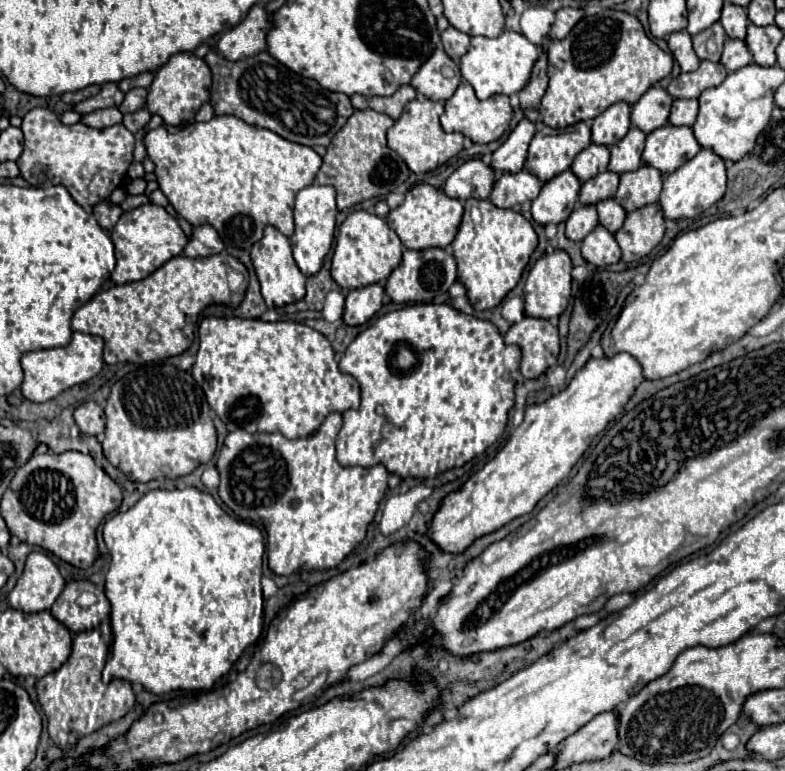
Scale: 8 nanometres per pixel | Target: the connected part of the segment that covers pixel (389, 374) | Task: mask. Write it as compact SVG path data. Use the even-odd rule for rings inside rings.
M412 304L412 306L404 306L400 310L388 312L384 316L380 316L376 322L372 322L366 330L362 330L352 344L346 348L344 356L340 358L338 368L344 374L350 374L358 380L360 390L362 390L362 404L358 410L348 410L342 414L344 424L338 432L336 438L336 460L340 466L362 466L362 468L370 468L376 464L386 466L388 472L398 474L400 478L412 476L412 478L434 478L440 476L446 470L452 468L460 468L466 462L470 462L474 456L482 454L488 446L492 446L504 432L506 428L506 420L508 420L508 412L514 406L514 386L516 386L516 378L518 378L518 366L520 366L520 348L518 346L508 346L504 344L500 332L496 330L496 326L488 320L478 320L474 316L466 316L458 310L454 310L448 304Z

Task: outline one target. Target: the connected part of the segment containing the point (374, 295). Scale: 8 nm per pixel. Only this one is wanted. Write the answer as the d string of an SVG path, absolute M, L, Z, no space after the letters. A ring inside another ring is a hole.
M370 284L358 290L350 290L344 306L344 324L362 326L366 324L382 306L384 288L380 284Z

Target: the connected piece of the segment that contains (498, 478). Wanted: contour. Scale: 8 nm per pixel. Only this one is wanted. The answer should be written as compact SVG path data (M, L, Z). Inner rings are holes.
M622 352L614 358L590 358L570 380L570 384L560 390L558 394L552 394L548 400L540 404L530 404L524 410L524 420L514 432L510 434L506 446L492 458L482 470L470 476L470 480L458 490L448 494L442 500L440 510L434 514L430 526L432 540L444 550L444 552L464 552L476 538L490 534L510 520L532 512L536 502L544 498L558 482L568 478L572 466L582 458L586 448L592 444L592 440L606 430L606 426L624 410L626 402L632 398L636 388L642 384L644 374L640 362Z

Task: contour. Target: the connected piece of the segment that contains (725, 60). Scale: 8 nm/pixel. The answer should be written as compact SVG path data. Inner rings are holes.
M728 38L724 42L724 52L722 52L720 64L728 72L736 72L736 70L752 64L752 54L750 54L746 42L744 40L732 40L732 38Z

